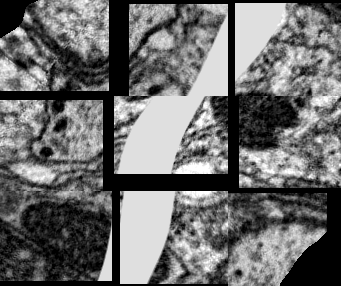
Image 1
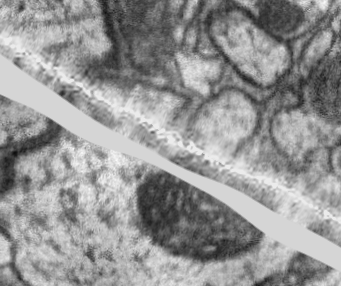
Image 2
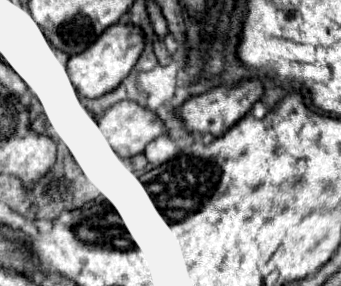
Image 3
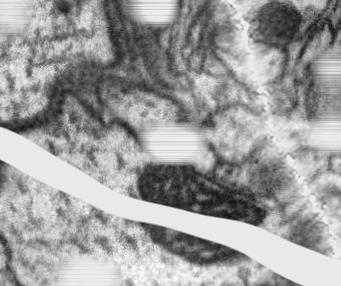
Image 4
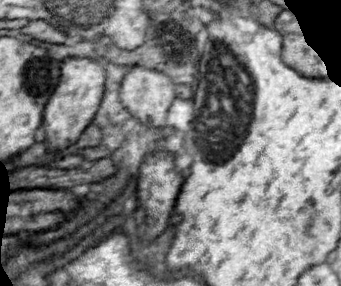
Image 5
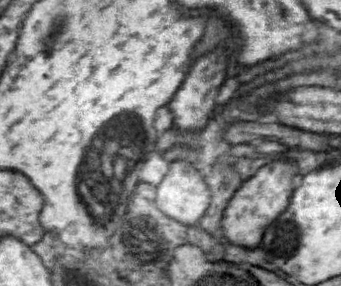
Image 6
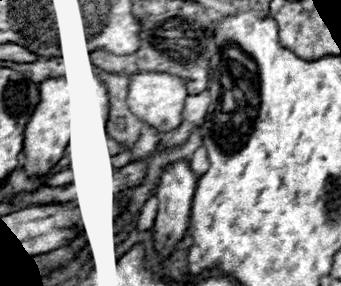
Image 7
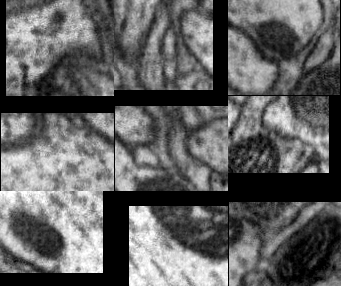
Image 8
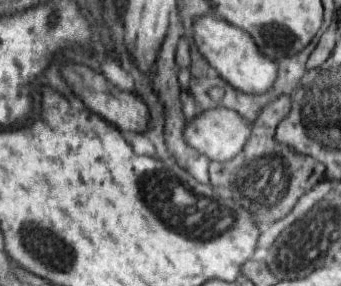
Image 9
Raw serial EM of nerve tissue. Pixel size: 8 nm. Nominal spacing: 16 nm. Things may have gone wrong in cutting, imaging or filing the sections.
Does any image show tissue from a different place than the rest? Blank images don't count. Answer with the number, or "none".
1

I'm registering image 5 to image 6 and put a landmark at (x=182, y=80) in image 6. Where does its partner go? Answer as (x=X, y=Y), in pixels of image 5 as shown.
(x=174, y=207)

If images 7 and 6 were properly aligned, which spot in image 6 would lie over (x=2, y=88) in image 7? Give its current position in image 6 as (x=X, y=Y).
(x=296, y=254)

